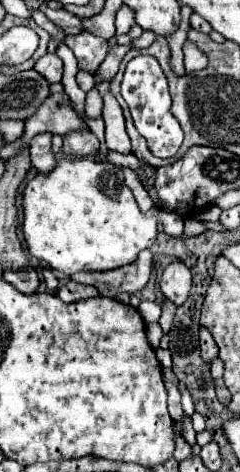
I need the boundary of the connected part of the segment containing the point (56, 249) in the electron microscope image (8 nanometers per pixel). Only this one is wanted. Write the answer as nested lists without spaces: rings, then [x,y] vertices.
[[[63,158],[49,174],[37,174],[25,188],[23,196],[23,234],[29,246],[29,252],[43,260],[53,270],[71,276],[75,272],[105,272],[115,270],[125,264],[135,262],[141,250],[149,248],[157,240],[157,220],[167,220],[167,212],[153,208],[153,214],[143,214],[123,182],[123,170],[115,164],[95,162],[91,158]]]

